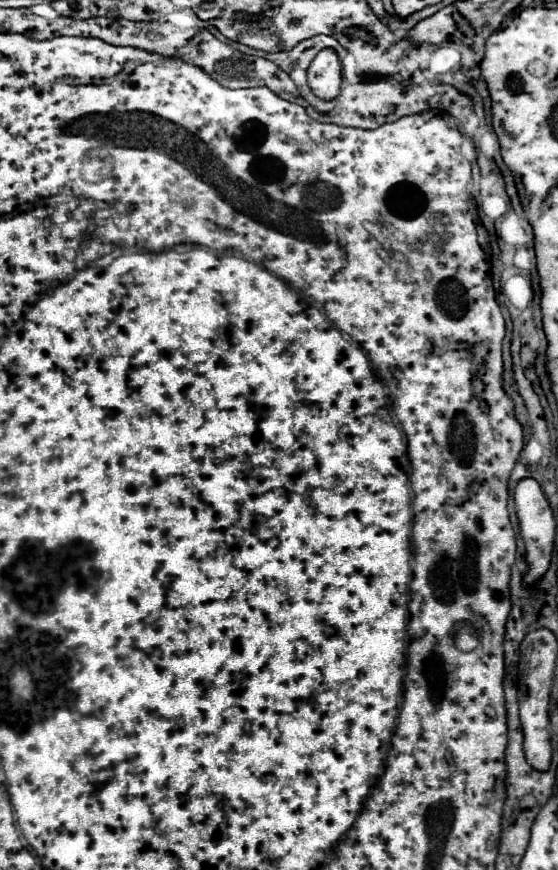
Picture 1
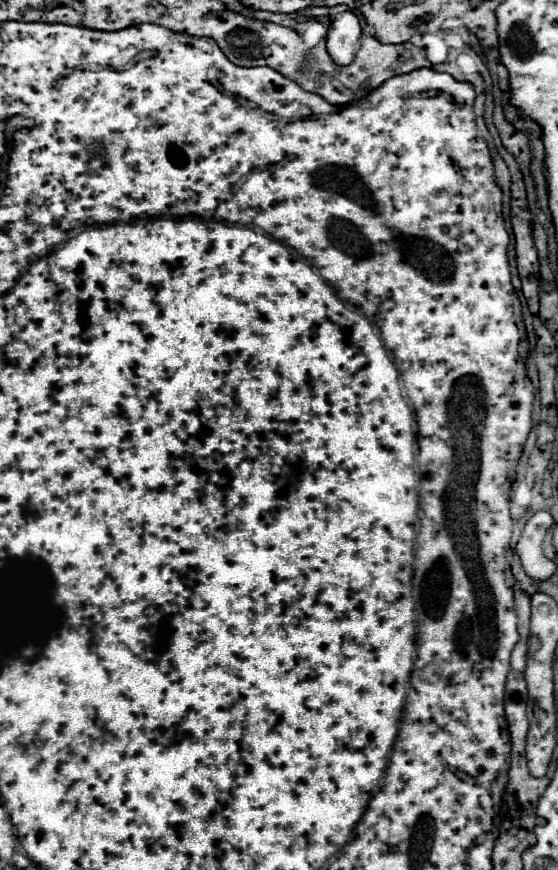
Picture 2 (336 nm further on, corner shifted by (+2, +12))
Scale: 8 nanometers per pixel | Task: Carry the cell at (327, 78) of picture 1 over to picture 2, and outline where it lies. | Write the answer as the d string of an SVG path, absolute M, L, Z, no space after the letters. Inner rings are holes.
M346 10L332 22L326 40L328 40L328 54L336 64L346 66L352 62L360 34L362 34L360 20L352 10Z

